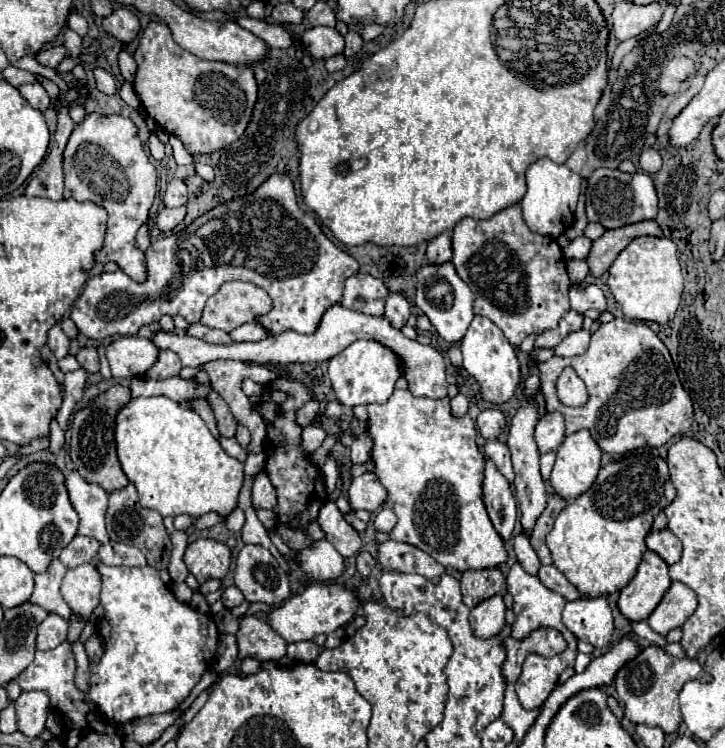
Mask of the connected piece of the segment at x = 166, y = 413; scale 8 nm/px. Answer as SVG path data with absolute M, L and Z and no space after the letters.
M166 396L132 398L116 418L116 450L124 474L136 486L140 494L140 504L160 512L162 516L188 514L200 518L208 512L216 512L226 518L238 508L238 495L244 484L244 464L228 456L220 442L210 434L204 420L188 408Z

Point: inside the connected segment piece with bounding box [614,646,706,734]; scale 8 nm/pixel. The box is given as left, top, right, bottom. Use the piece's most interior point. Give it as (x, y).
(649, 685)

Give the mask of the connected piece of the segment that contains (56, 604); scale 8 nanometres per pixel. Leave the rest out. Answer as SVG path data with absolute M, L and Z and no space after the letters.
M54 558L44 574L34 576L36 584L34 584L34 592L30 596L30 602L40 604L50 614L58 614L58 616L68 620L70 608L68 608L68 604L64 602L64 598L60 594L60 582L62 582L66 570L68 568L58 558Z

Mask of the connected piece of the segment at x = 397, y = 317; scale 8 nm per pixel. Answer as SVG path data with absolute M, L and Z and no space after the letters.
M390 292L386 298L386 312L384 316L396 326L402 328L410 316L410 304L400 292Z

